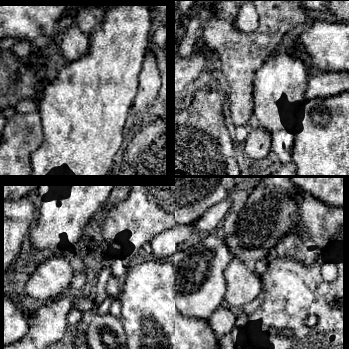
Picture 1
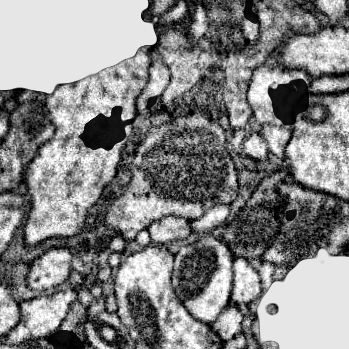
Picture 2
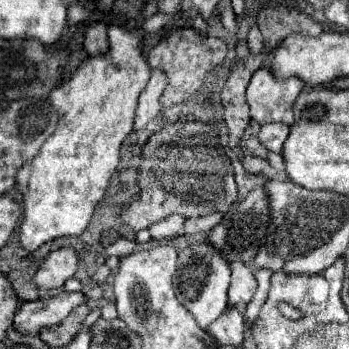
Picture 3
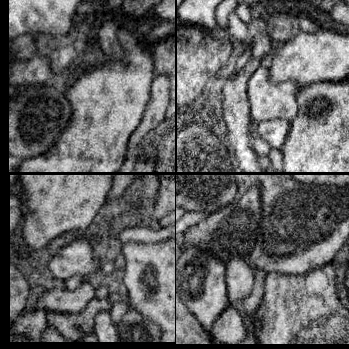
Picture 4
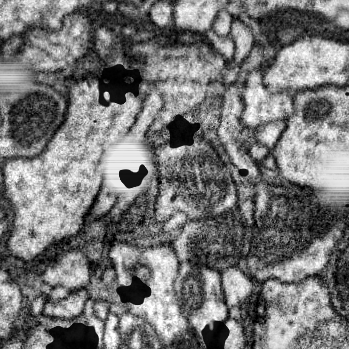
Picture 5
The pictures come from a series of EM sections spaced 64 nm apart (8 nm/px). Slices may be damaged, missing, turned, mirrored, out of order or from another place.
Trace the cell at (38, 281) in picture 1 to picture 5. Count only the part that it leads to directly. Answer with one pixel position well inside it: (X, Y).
(73, 270)

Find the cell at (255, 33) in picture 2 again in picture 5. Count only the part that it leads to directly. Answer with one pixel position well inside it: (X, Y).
(256, 59)

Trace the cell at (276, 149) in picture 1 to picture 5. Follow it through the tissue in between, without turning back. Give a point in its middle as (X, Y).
(269, 134)

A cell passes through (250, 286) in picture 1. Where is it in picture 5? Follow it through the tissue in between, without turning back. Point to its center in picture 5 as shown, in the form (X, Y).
(237, 287)

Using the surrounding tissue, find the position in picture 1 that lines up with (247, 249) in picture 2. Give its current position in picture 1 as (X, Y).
(241, 252)

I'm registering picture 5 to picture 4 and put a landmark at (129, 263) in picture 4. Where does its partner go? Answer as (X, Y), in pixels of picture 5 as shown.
(120, 270)

